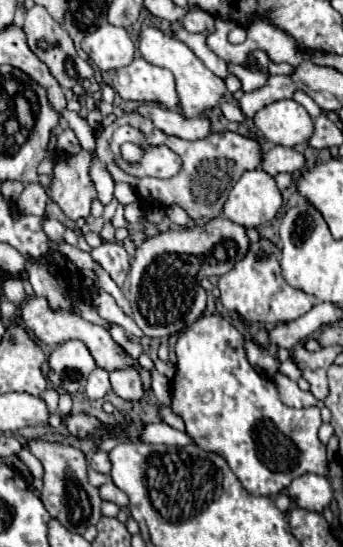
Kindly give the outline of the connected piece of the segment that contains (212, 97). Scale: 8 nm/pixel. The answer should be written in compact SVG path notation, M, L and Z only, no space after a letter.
M146 27L142 29L140 33L140 43L138 43L138 51L140 55L152 63L152 65L158 65L158 67L164 67L164 69L170 69L174 73L174 79L176 79L176 93L178 93L178 99L180 99L180 107L182 107L182 113L184 115L200 115L202 111L206 109L212 109L216 107L220 101L222 101L222 95L226 93L226 85L222 79L218 79L196 55L194 51L184 45L182 41L174 39L170 33L158 29L158 27Z

